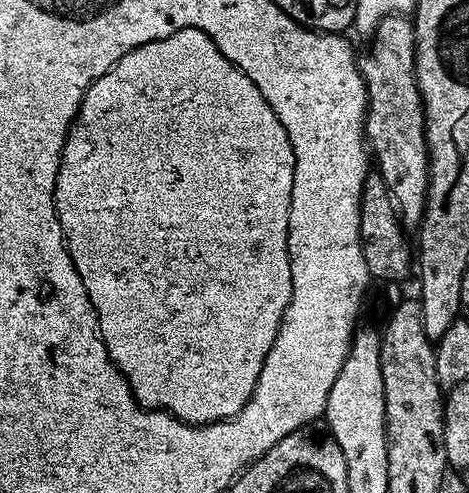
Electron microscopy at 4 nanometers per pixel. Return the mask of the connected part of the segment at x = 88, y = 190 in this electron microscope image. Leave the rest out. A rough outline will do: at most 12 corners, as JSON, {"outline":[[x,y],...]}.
{"outline":[[195,27],[84,93],[54,186],[139,407],[248,405],[292,141]]}

